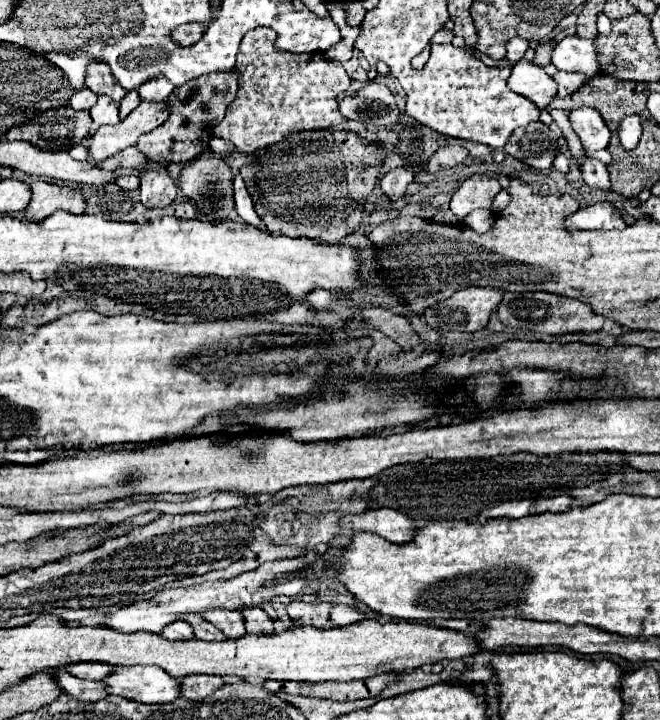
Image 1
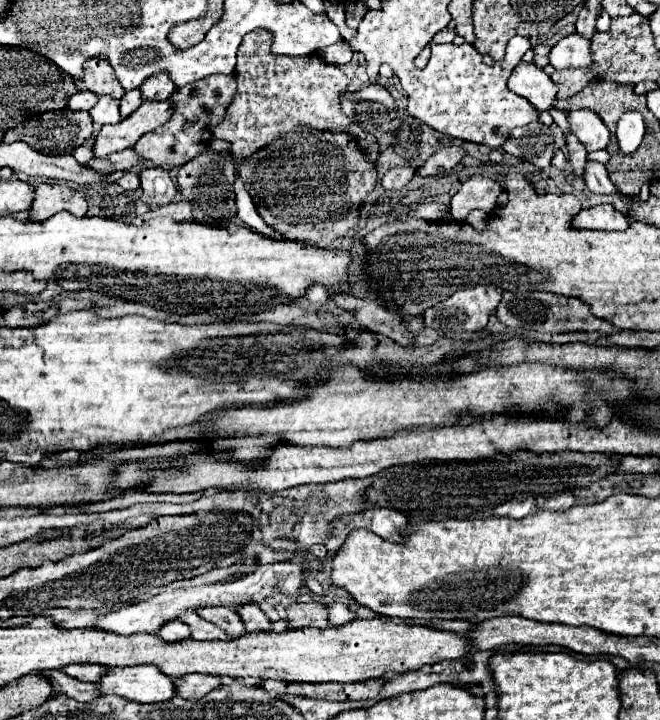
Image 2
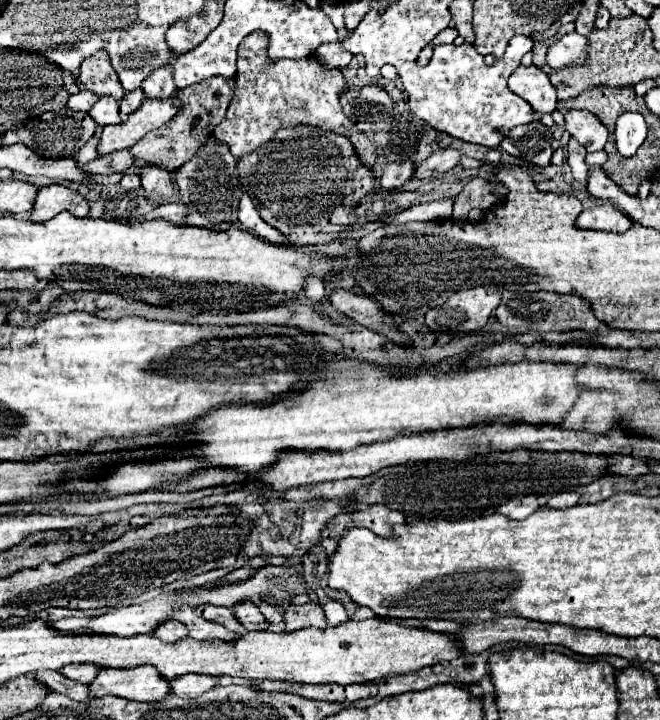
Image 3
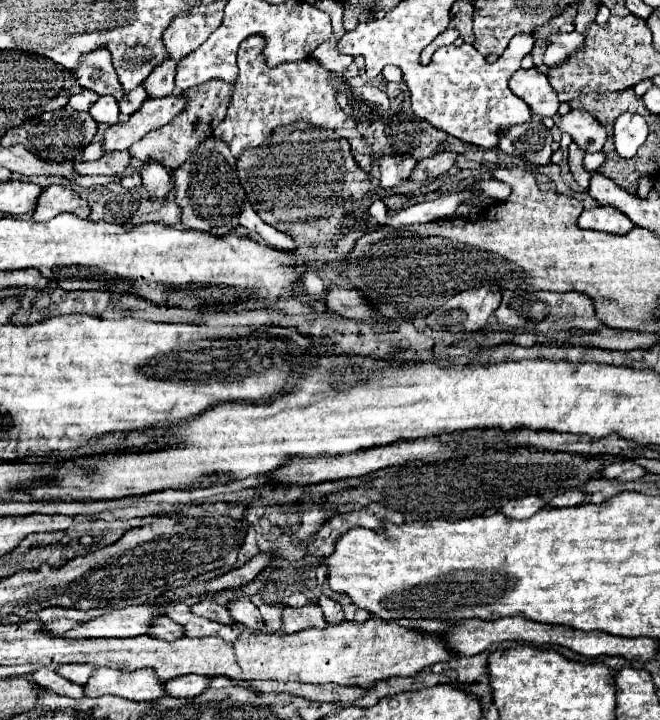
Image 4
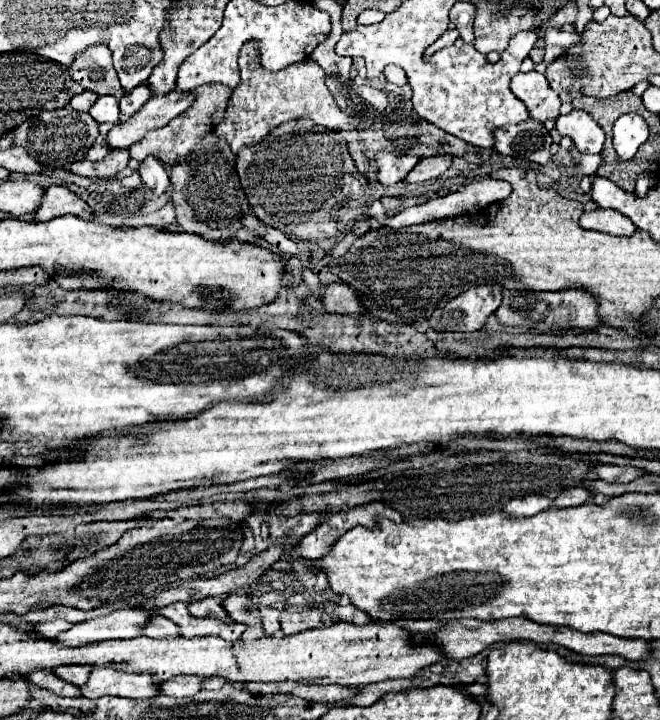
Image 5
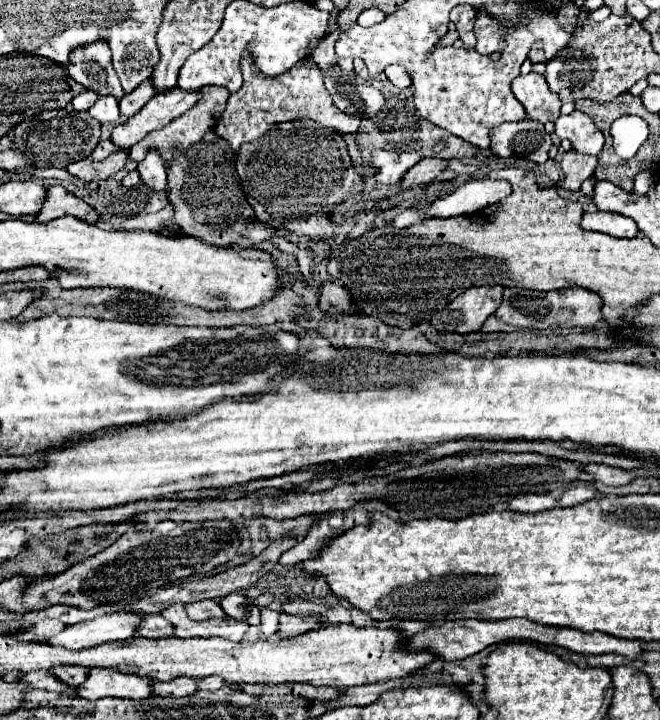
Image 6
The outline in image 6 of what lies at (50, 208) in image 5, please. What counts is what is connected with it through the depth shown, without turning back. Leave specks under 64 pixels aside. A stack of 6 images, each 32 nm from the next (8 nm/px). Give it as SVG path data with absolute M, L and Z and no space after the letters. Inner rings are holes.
M52 186L48 190L46 202L36 216L38 222L50 222L60 216L76 216L88 224L96 224L100 218L100 212L96 212L92 206L88 206L84 200L78 200L76 196L68 194L62 186Z

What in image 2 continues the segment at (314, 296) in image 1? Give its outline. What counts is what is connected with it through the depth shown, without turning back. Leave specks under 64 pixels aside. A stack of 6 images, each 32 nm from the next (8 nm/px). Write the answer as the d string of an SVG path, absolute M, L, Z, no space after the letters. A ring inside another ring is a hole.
M312 284L312 286L306 290L306 298L308 298L310 302L314 302L314 304L324 304L324 302L330 300L330 294L328 294L328 290L326 290L324 286Z

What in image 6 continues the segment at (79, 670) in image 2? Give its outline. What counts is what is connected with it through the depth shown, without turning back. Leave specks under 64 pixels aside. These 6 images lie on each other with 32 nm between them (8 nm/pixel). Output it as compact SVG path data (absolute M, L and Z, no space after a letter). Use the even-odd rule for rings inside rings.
M54 666L48 672L52 676L56 676L60 682L64 682L66 686L72 686L72 688L82 684L88 676L88 668L84 668L84 666Z

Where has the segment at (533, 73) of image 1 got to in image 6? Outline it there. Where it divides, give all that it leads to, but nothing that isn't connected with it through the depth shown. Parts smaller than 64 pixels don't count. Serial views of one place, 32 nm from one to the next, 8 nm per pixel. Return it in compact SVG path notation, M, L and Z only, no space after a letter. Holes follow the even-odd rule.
M530 72L526 76L518 76L512 82L512 92L516 100L524 106L526 116L538 120L542 124L556 122L560 116L560 98L548 88L546 78L542 74Z

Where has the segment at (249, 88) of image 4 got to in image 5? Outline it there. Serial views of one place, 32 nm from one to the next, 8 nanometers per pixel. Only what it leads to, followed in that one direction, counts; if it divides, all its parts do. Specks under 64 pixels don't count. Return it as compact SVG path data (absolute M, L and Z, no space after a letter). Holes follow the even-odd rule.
M248 42L240 52L238 64L242 82L232 92L224 120L214 128L214 134L224 138L234 154L238 154L242 146L258 144L278 124L298 118L310 118L328 130L356 130L358 120L344 114L336 106L330 90L324 84L324 70L312 58L292 64L280 72L264 72L264 68L258 64L256 42Z

